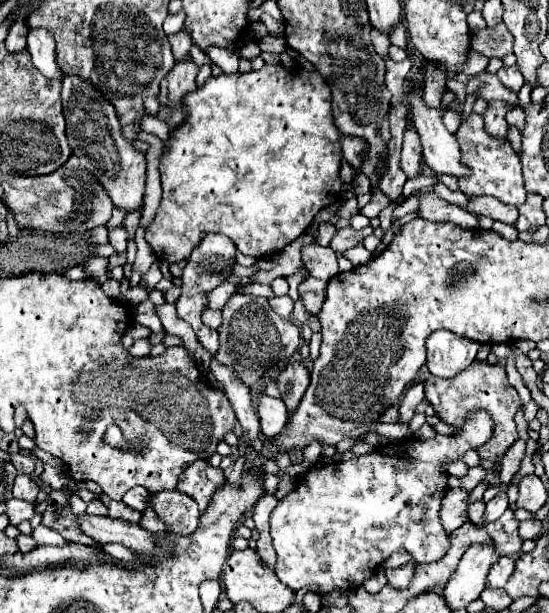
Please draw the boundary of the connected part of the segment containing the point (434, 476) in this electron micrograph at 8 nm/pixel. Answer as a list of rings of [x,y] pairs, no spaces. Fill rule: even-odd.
[[[436,434],[434,438],[428,438],[428,440],[416,440],[416,438],[410,438],[406,442],[398,442],[398,444],[388,444],[384,448],[378,448],[370,454],[364,454],[364,456],[352,456],[348,462],[332,462],[332,464],[316,464],[312,466],[306,476],[298,482],[298,486],[288,494],[284,496],[278,506],[274,508],[272,516],[270,516],[270,526],[272,526],[272,544],[274,544],[274,550],[278,554],[278,562],[276,562],[276,576],[282,584],[286,584],[290,590],[298,592],[302,588],[308,588],[308,586],[316,586],[320,590],[320,594],[328,594],[328,592],[334,592],[334,590],[342,590],[342,592],[348,592],[348,590],[354,590],[358,586],[362,586],[376,570],[378,566],[390,558],[394,552],[398,550],[406,550],[414,562],[418,564],[424,564],[424,562],[438,562],[442,560],[442,556],[448,552],[450,548],[450,534],[442,528],[442,522],[440,522],[440,502],[444,500],[446,492],[448,492],[448,464],[450,462],[456,462],[462,454],[466,454],[468,450],[474,450],[474,446],[462,436],[442,436],[442,434]]]

